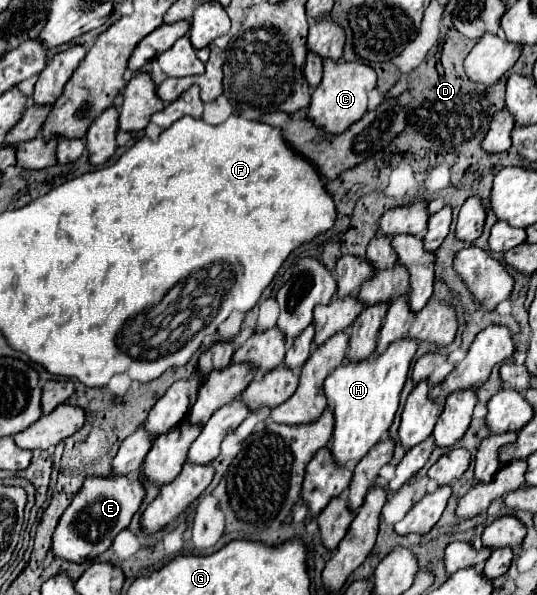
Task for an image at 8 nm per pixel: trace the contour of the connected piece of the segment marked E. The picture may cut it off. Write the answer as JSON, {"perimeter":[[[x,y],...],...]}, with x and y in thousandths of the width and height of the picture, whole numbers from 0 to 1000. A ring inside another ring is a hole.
{"perimeter":[[[225,800],[158,807],[155,820],[147,824],[132,850],[117,861],[99,894],[99,914],[95,914],[99,934],[140,948],[151,948],[158,941],[177,941],[207,918],[210,904],[240,884],[248,864],[263,850],[266,834],[270,834],[270,824],[259,807],[240,810],[236,803],[225,803]]]}

